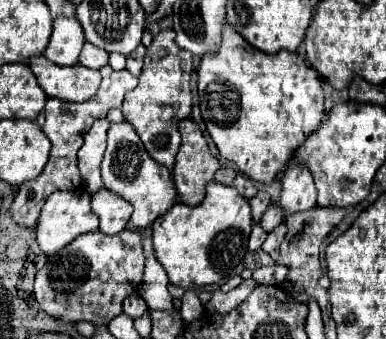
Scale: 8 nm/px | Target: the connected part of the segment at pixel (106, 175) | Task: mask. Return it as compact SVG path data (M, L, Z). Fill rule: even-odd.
M112 123L108 129L106 143L108 143L108 147L106 147L102 163L100 163L102 181L112 193L116 193L118 197L122 197L134 205L134 213L132 213L130 221L136 227L146 229L154 223L156 217L164 215L176 203L178 195L176 195L176 189L172 183L172 175L164 165L156 163L148 155L148 151L144 151L140 137L136 135L136 131L132 131L130 123Z

